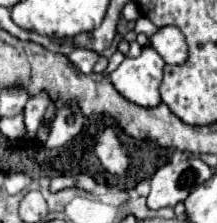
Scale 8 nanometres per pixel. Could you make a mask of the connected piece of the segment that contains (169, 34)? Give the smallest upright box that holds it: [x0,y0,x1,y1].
[151,26,187,66]

